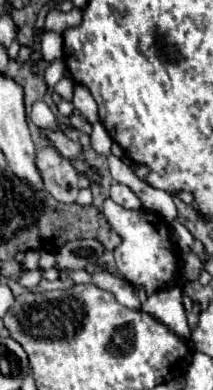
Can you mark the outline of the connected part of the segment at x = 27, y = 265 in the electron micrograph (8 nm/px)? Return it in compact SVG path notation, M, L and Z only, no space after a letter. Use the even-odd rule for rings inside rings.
M30 250L27 251L25 257L21 263L21 267L24 271L33 271L39 269L40 251Z

